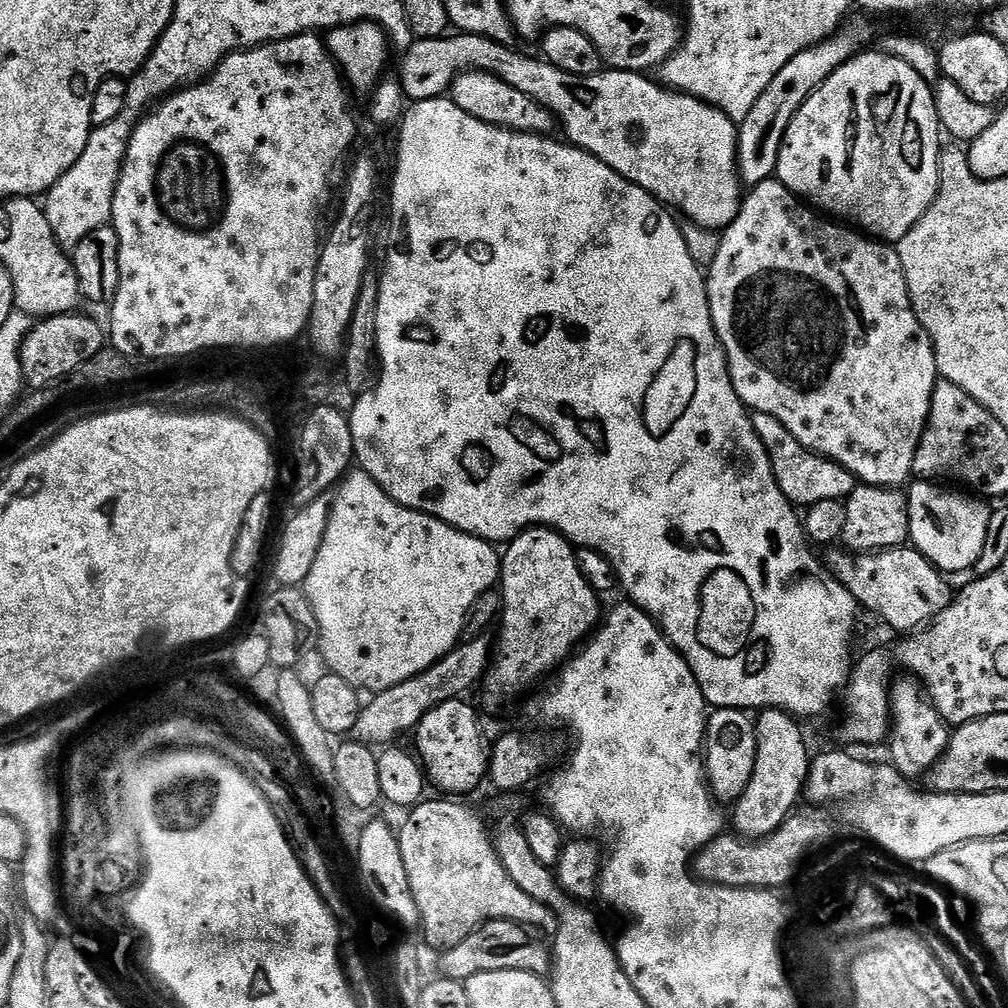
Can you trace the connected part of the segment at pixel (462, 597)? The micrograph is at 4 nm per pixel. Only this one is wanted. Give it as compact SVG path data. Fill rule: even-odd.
M362 470L349 471L339 481L335 492L336 500L331 501L332 513L328 519L326 534L322 538L322 546L318 550L318 558L314 558L314 566L310 566L310 574L304 579L302 587L308 595L308 601L316 615L318 653L320 652L321 658L324 659L323 667L327 671L338 674L338 678L346 678L346 682L350 682L350 686L363 690L365 693L368 691L368 694L375 694L382 690L390 690L394 686L422 674L422 670L430 670L430 666L434 666L434 662L438 662L446 654L450 654L456 649L456 645L461 643L464 636L464 627L469 614L472 613L474 602L478 602L478 598L482 594L491 592L497 587L502 556L499 551L495 552L492 549L495 547L489 541L466 534L454 526L442 522L437 516L428 516L425 512L416 512L412 508L394 502L394 498L387 496L382 490L382 486L378 486L378 482L374 482L374 478L370 478L370 474L366 474Z

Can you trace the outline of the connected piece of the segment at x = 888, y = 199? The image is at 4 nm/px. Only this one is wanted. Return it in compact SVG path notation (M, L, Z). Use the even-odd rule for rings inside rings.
M864 50L844 63L841 68L834 70L834 74L830 74L830 78L826 78L823 86L816 88L814 94L810 94L810 98L800 107L798 114L794 114L794 118L786 130L782 150L778 154L775 179L783 182L793 194L807 202L813 209L819 210L829 217L839 218L841 221L855 226L861 233L867 234L869 237L879 238L884 242L899 242L903 236L910 234L910 230L914 230L914 226L920 221L922 214L926 214L926 210L930 210L930 206L936 201L936 195L940 189L940 149L942 147L940 136L942 137L942 129L936 113L933 85L927 84L918 74L918 70L906 66L906 62L902 62L902 58L887 56L883 50L876 50L876 52Z

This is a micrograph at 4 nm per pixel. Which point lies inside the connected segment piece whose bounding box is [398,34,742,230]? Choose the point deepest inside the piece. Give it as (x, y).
(683, 151)

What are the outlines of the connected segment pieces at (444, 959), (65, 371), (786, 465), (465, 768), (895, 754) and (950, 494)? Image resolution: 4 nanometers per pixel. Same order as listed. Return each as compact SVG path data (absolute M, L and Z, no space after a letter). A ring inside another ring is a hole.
M492 920L489 924L483 924L477 932L462 938L462 942L439 953L439 975L445 980L463 982L486 970L526 970L536 976L547 977L552 970L549 949L540 948L539 942L528 932L531 931L525 925L515 924L513 920Z
M64 312L33 323L24 340L20 361L24 371L24 383L32 390L48 390L55 380L71 377L86 362L90 362L106 348L106 328L88 316L76 312Z
M755 413L752 416L754 430L760 435L764 448L772 460L772 469L776 475L782 494L797 509L806 510L814 506L814 502L830 502L831 500L847 501L848 495L858 486L858 481L850 470L840 464L827 460L816 452L807 452L800 443L770 414Z
M461 698L442 702L416 728L415 751L422 761L422 767L427 779L432 780L441 788L441 793L456 794L452 792L472 792L481 783L485 783L488 774L488 763L492 757L490 736L484 733L480 725L480 716L468 705L467 699Z
M916 678L897 679L890 689L892 705L892 722L890 725L890 745L892 744L891 763L899 768L901 773L916 771L923 773L948 748L950 739L949 725L938 714L936 707L928 699L921 681ZM924 768L924 769L923 769Z
M913 481L908 488L909 541L945 574L971 571L986 542L991 507L983 499L933 481Z

